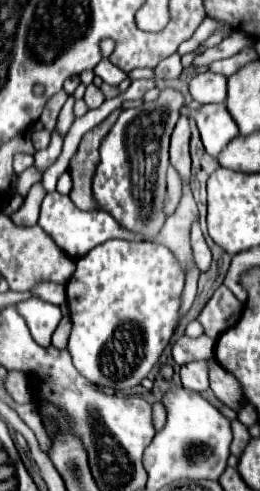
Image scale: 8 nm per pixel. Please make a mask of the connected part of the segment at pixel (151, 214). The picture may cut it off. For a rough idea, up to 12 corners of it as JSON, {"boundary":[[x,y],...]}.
{"boundary":[[177,88],[123,110],[101,144],[99,208],[153,236],[165,222]]}

